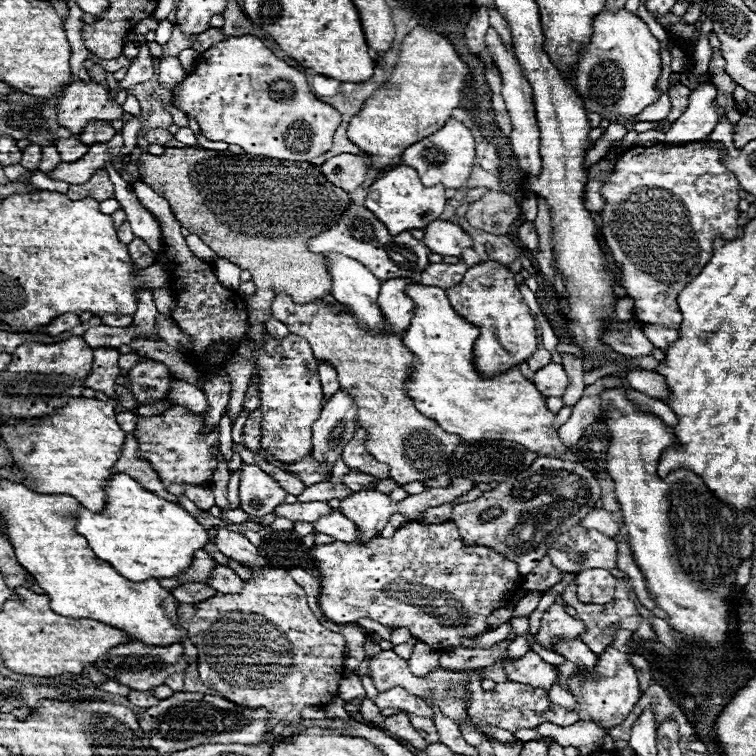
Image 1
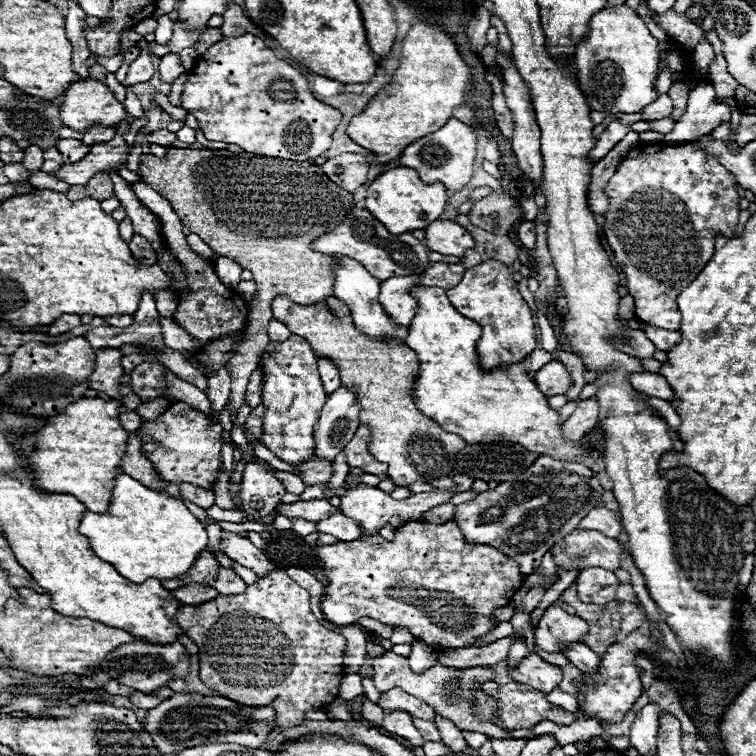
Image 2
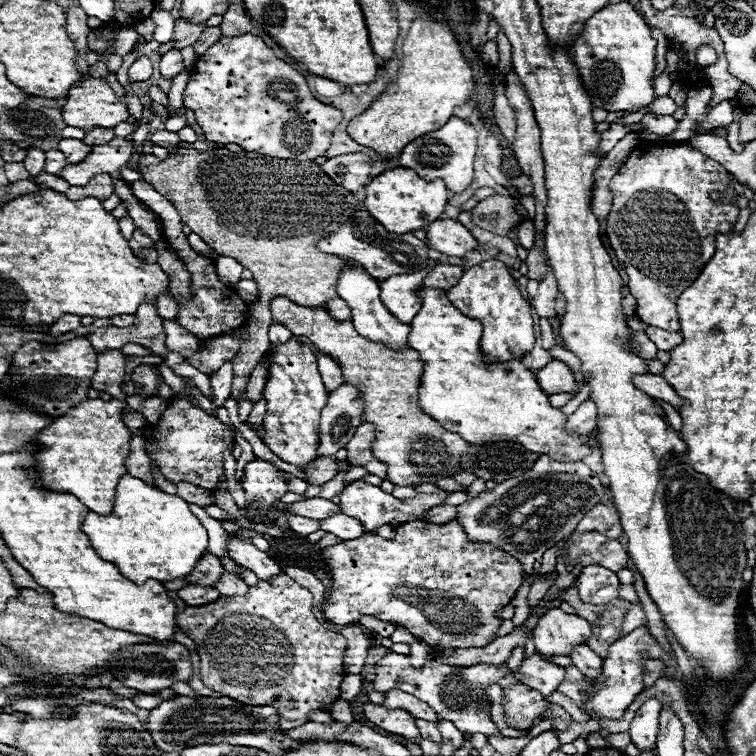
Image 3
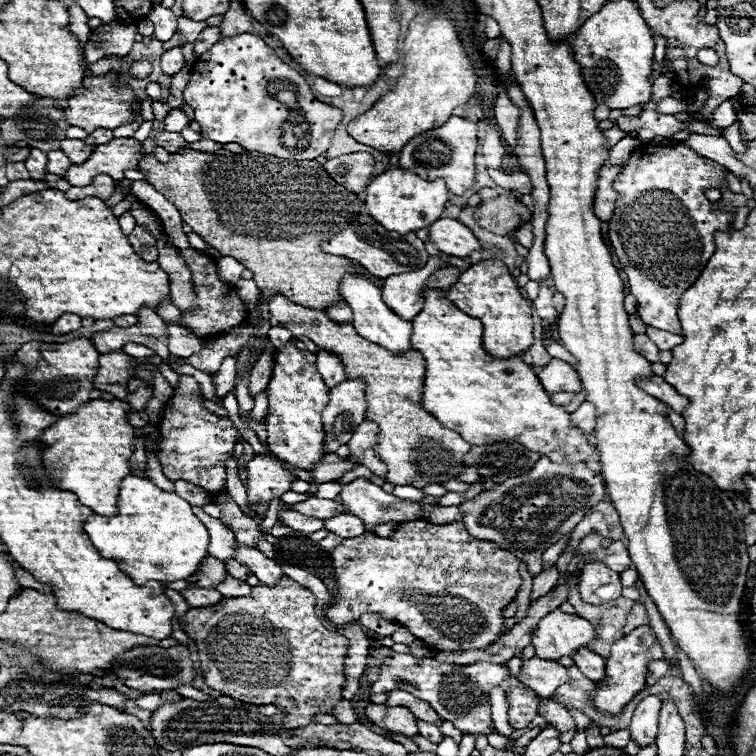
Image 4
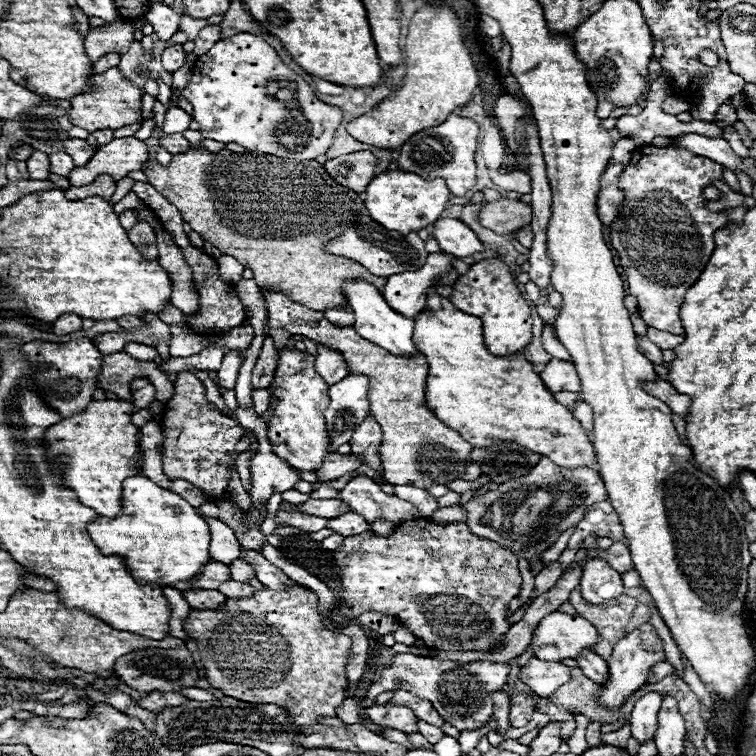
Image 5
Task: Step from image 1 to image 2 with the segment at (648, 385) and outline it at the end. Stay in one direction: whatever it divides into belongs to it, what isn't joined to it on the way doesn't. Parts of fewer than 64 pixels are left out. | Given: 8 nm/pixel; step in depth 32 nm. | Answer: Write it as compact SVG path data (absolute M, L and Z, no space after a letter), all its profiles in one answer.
M640 372L640 374L632 374L630 376L632 386L638 392L644 392L646 396L654 396L654 398L662 398L666 402L676 402L676 396L672 392L672 388L668 386L668 382L664 380L664 376L660 374L652 374L652 372Z

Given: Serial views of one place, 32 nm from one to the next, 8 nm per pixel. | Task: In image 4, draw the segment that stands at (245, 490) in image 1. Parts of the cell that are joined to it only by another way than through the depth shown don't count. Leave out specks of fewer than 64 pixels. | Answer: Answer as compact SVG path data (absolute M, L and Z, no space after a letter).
M256 454L248 464L248 500L250 508L248 514L256 514L256 506L266 506L274 496L282 496L290 490L292 482L298 480L288 468L284 468L284 462L276 456Z

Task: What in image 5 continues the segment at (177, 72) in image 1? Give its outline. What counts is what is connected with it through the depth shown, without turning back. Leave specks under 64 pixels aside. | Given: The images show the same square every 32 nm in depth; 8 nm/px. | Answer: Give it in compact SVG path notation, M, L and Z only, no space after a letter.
M172 44L172 46L168 46L168 48L164 50L164 54L162 54L164 70L168 70L168 72L176 72L176 70L184 64L184 58L186 58L186 54L184 54L184 48L182 48L180 44Z

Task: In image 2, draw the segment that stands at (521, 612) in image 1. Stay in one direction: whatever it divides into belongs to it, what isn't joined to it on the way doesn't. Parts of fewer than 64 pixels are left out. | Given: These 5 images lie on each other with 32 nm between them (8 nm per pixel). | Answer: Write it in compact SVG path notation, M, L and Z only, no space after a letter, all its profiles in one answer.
M542 584L530 588L530 592L528 592L526 598L524 598L524 610L526 610L526 612L532 612L532 610L538 606L538 602L542 600L544 592L546 592L546 586L542 586Z

